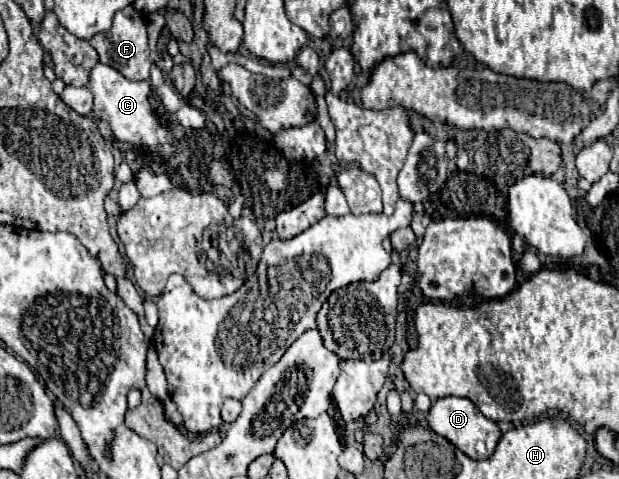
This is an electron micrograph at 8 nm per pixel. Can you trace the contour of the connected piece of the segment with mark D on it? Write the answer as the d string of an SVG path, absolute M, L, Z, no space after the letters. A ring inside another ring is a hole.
M464 397L438 399L428 413L428 425L432 431L446 437L454 447L458 447L462 453L466 453L470 459L474 460L492 457L492 453L500 441L500 435L502 435L500 427L494 421L486 419L480 413L480 409L470 399L464 399Z

